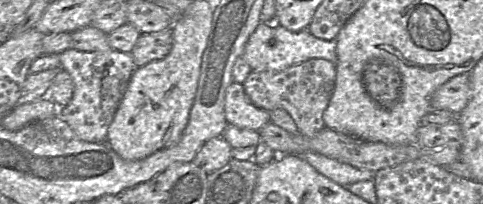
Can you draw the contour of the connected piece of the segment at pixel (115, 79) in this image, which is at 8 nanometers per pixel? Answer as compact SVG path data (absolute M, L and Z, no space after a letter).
M67 49L59 54L61 67L70 74L74 83L69 104L59 108L59 115L76 136L91 143L107 142L108 128L135 70L130 53L117 50L86 52Z

